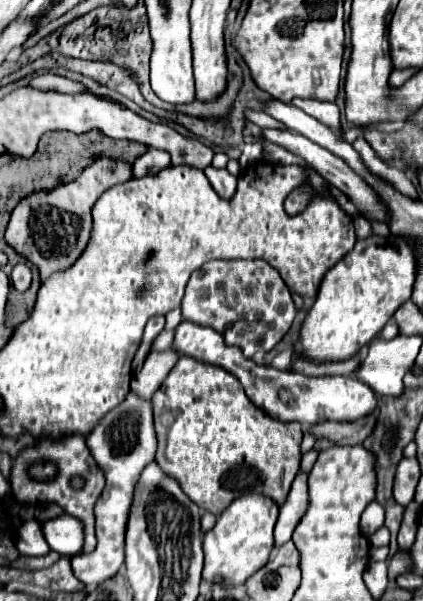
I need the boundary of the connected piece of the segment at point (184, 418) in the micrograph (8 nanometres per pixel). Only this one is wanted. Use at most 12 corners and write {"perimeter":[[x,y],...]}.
{"perimeter":[[181,356],[152,397],[157,464],[219,516],[283,506],[301,424]]}

